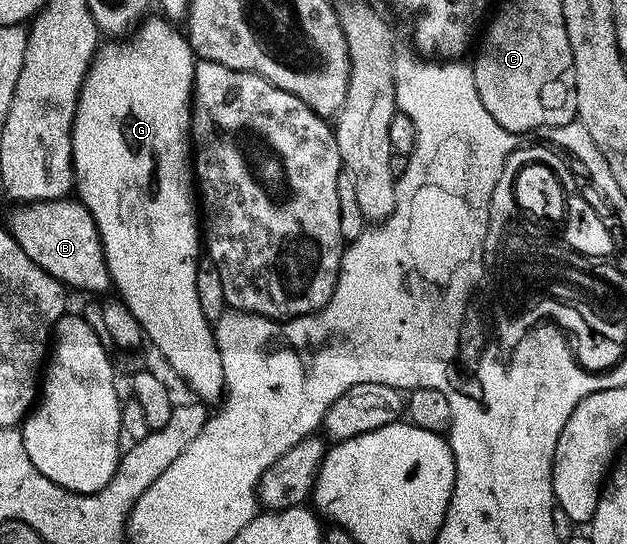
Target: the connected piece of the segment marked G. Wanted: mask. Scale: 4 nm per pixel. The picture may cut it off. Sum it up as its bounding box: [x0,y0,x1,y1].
[72,17,226,404]

